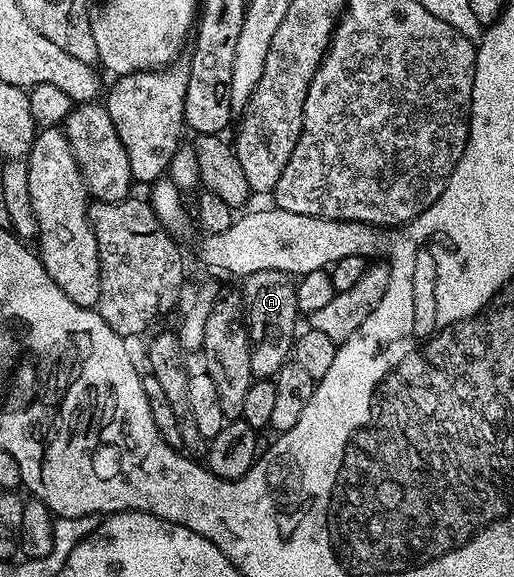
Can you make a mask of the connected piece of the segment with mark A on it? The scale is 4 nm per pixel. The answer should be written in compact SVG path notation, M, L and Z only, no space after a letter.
M277 269L270 271L254 271L250 276L243 278L242 304L244 315L248 322L248 338L252 346L250 347L250 367L253 378L275 378L276 373L293 356L294 342L298 336L296 320L296 281L291 273L283 273Z

